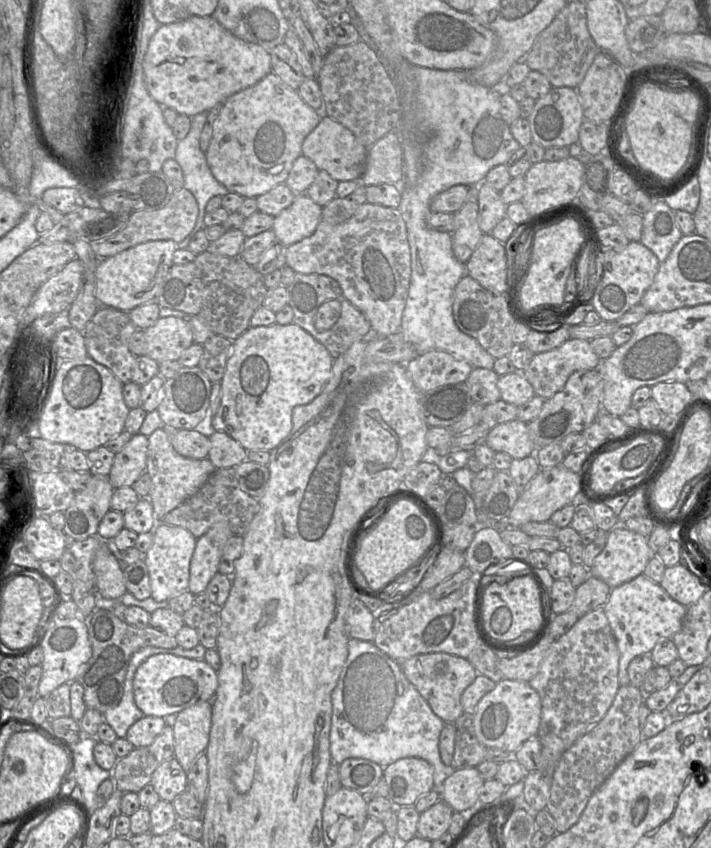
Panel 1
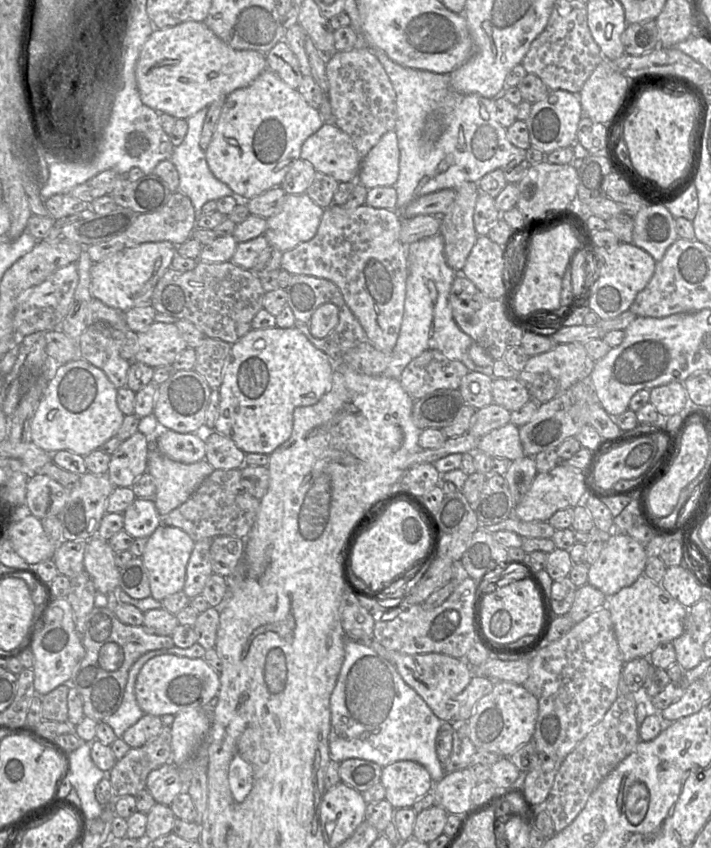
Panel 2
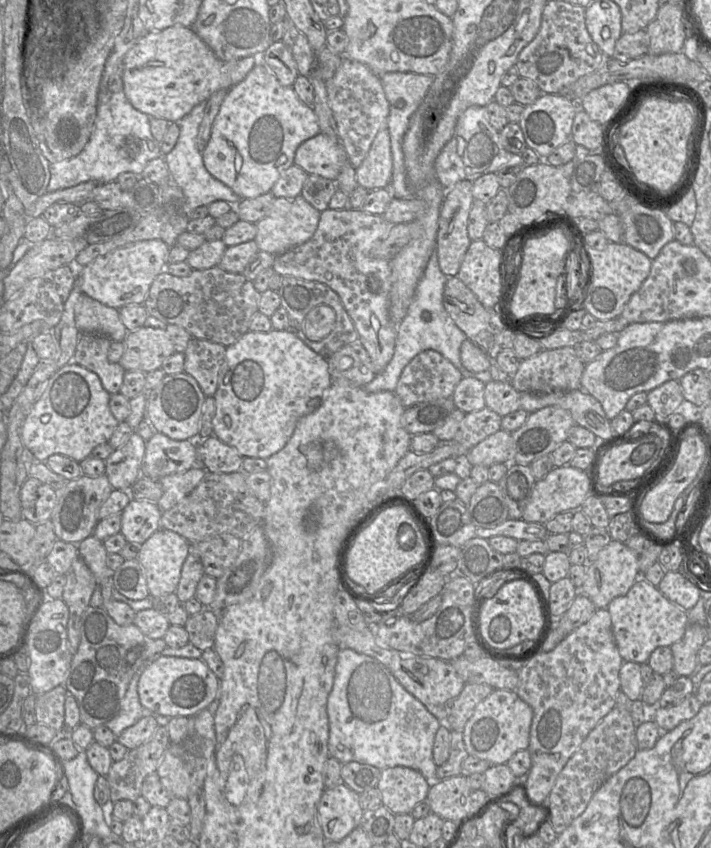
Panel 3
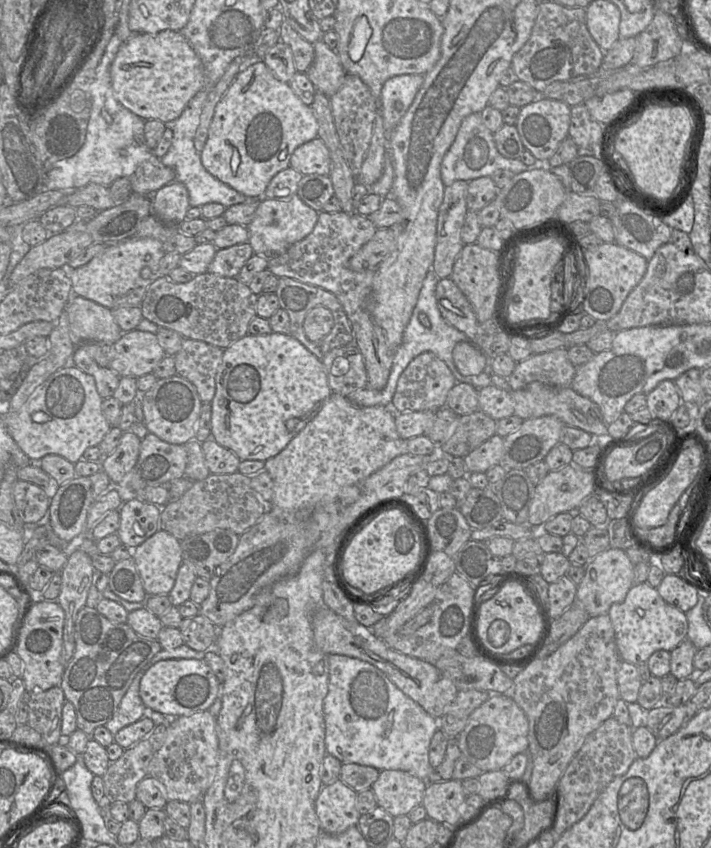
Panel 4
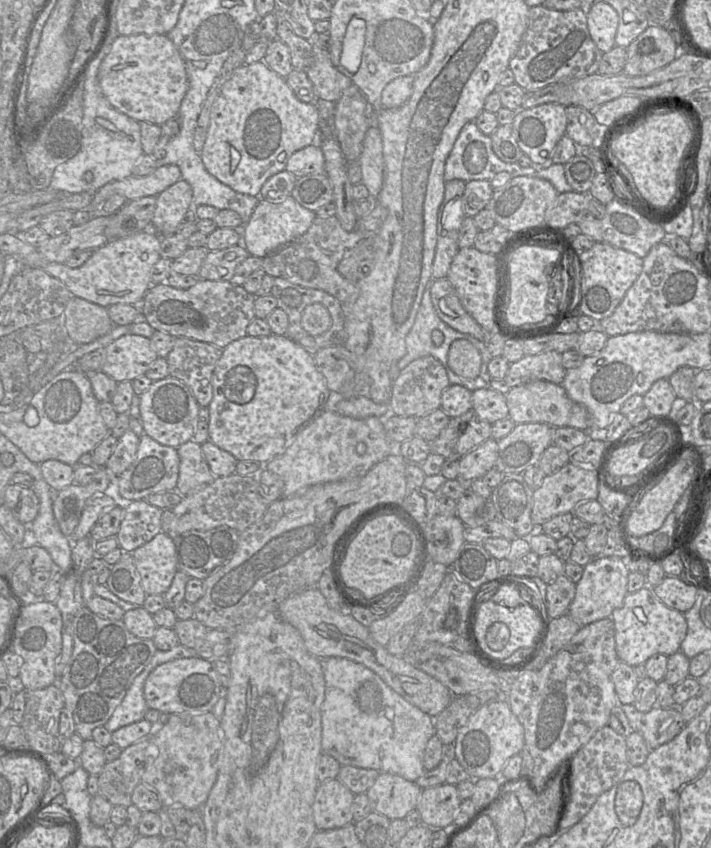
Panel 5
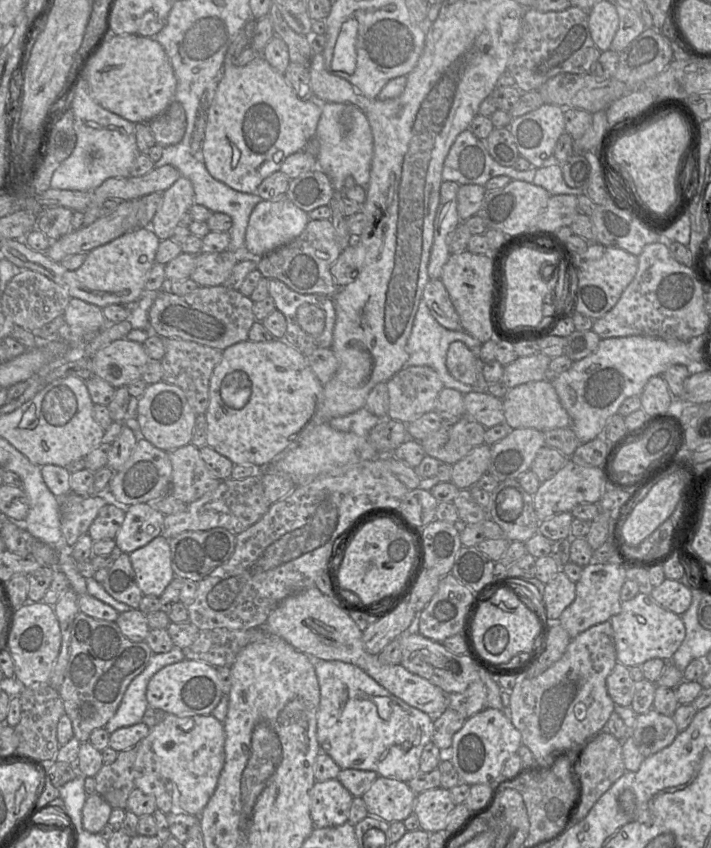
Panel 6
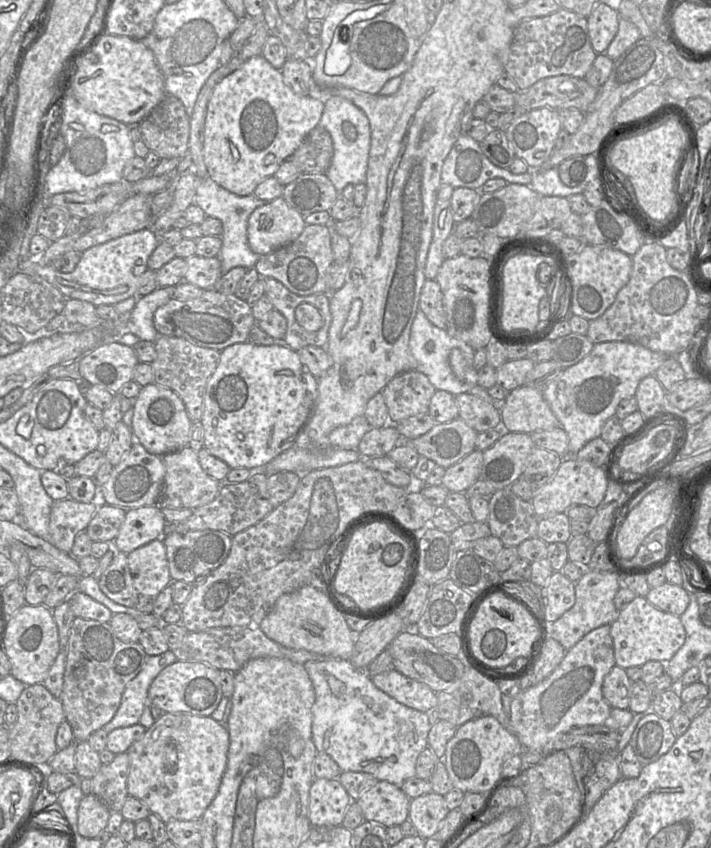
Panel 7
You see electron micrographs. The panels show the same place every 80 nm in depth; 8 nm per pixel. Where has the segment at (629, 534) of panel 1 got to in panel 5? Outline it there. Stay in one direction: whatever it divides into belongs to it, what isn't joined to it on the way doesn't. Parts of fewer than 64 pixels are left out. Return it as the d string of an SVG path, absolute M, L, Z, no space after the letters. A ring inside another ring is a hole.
M598 556L584 566L579 582L576 583L575 597L567 614L580 626L611 617L613 610L622 606L627 591L629 568L627 562L618 556Z

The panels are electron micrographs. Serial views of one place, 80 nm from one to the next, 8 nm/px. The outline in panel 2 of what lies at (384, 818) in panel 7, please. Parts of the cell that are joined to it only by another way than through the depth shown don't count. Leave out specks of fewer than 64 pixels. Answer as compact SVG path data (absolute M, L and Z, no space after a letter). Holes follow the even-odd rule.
M407 760L397 761L383 767L380 782L386 790L385 799L395 809L412 807L416 800L432 791L434 783L423 765Z

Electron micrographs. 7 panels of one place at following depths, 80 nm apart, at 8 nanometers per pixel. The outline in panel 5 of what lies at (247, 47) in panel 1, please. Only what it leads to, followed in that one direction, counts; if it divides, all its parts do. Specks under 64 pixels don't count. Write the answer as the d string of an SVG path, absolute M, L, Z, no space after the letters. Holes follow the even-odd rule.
M165 34L118 35L100 64L98 80L111 106L138 122L158 125L177 116L188 89L184 61Z

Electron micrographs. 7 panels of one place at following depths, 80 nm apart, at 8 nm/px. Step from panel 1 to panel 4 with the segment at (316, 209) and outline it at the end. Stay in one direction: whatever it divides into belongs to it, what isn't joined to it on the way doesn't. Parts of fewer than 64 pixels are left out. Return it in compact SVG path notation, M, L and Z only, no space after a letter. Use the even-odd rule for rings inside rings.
M296 193L290 199L278 200L262 197L254 219L247 226L248 242L255 254L265 257L277 255L310 234L318 217L319 212L305 204Z

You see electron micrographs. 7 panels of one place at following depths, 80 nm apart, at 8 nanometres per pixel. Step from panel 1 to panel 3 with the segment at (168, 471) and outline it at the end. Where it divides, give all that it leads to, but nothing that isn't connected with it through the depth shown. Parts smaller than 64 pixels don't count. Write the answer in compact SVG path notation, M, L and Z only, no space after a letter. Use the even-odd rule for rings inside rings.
M195 466L183 473L160 478L163 494L157 505L161 512L163 513L178 504L197 487L206 474L207 471L203 466Z

